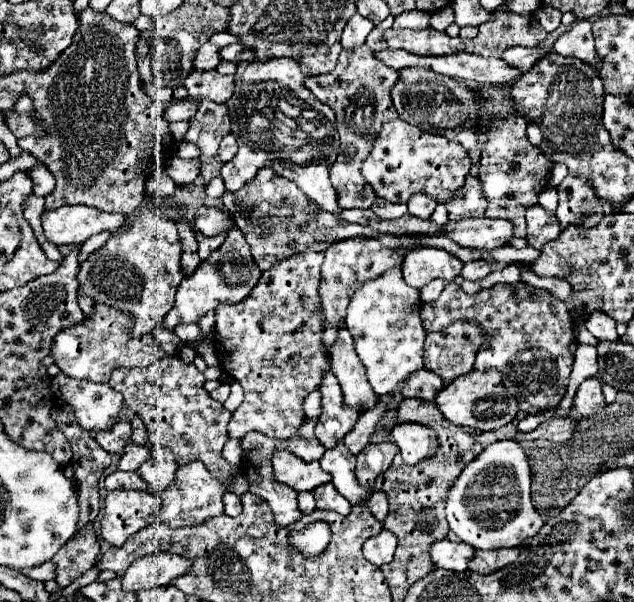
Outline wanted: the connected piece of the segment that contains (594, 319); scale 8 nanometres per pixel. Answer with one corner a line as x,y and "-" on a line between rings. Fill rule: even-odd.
592,314
586,320
586,328
592,336
596,336
602,342
616,342
618,334
616,334
616,322
612,318
606,318
606,314

